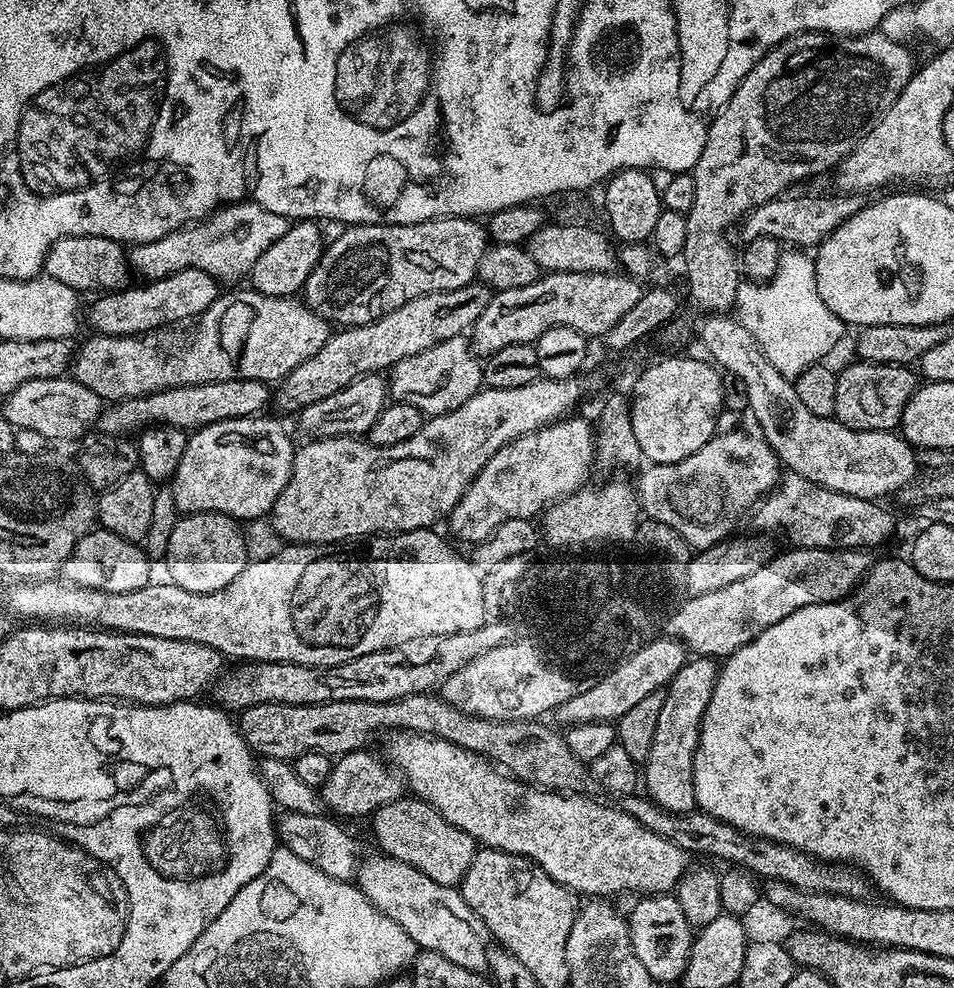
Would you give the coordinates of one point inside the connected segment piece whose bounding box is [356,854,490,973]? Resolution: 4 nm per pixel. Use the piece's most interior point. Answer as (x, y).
(435, 916)

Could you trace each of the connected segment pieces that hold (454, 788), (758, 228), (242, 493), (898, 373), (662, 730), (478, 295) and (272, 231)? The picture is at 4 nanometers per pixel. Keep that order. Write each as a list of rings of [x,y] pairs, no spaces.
[[[396,730],[387,740],[387,763],[402,773],[402,779],[415,799],[424,800],[434,810],[438,810],[442,818],[450,822],[450,826],[466,830],[466,834],[470,834],[477,845],[497,848],[500,852],[509,852],[531,860],[546,874],[550,874],[554,882],[566,885],[571,892],[581,897],[616,898],[612,896],[619,892],[668,894],[675,889],[676,883],[690,867],[689,853],[674,846],[674,842],[663,840],[658,834],[654,834],[654,830],[646,830],[646,826],[630,818],[623,807],[600,805],[598,801],[591,800],[593,797],[588,794],[548,792],[545,788],[535,788],[533,784],[523,784],[483,756],[462,746],[454,746],[442,738]]]
[[[850,192],[847,194],[831,194],[832,196],[792,196],[785,194],[770,202],[762,202],[762,206],[752,208],[741,219],[738,225],[741,241],[744,244],[754,242],[754,238],[774,238],[781,245],[795,246],[800,250],[815,249],[842,222],[846,222],[858,214],[870,202],[867,195]]]
[[[268,414],[230,418],[205,428],[197,428],[189,435],[176,475],[170,481],[177,510],[180,514],[220,512],[237,522],[256,520],[259,516],[267,517],[278,494],[282,494],[286,482],[292,476],[293,455],[294,443],[288,437],[287,430],[278,421],[271,420]]]
[[[855,363],[846,365],[844,369],[841,367],[836,373],[835,419],[854,430],[891,432],[899,429],[906,402],[910,402],[918,387],[917,373],[903,364]]]
[[[696,656],[689,659],[674,674],[674,678],[663,689],[664,701],[658,713],[658,727],[654,729],[654,742],[650,742],[650,754],[642,761],[642,788],[649,800],[654,801],[662,810],[670,810],[674,814],[686,814],[697,811],[694,794],[694,754],[700,737],[702,718],[706,714],[706,706],[710,706],[710,694],[714,694],[718,664],[715,659]]]
[[[473,282],[458,290],[422,294],[374,322],[344,326],[333,331],[318,354],[290,370],[290,374],[279,381],[277,388],[280,389],[274,392],[274,408],[276,404],[280,412],[299,414],[306,406],[322,402],[322,398],[330,398],[330,394],[338,394],[338,390],[350,386],[350,382],[358,378],[390,370],[402,362],[402,358],[422,354],[422,350],[430,350],[430,346],[446,342],[446,338],[464,336],[482,310],[486,310],[493,295],[493,289],[488,285]]]
[[[237,202],[221,206],[207,219],[179,228],[154,242],[135,245],[130,252],[130,264],[148,280],[161,280],[191,268],[204,270],[217,282],[240,280],[243,276],[245,279],[251,273],[254,262],[258,262],[263,252],[270,250],[270,246],[274,246],[274,242],[282,238],[289,227],[287,216],[274,214],[274,210],[266,210],[261,204]]]

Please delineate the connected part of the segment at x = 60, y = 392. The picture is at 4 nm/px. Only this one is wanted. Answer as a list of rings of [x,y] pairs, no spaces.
[[[71,375],[54,378],[34,378],[30,382],[22,382],[18,390],[3,397],[2,415],[17,429],[34,430],[42,434],[47,442],[54,440],[76,440],[84,436],[88,428],[97,427],[100,414],[104,411],[105,401],[100,399],[94,390],[82,386]]]

